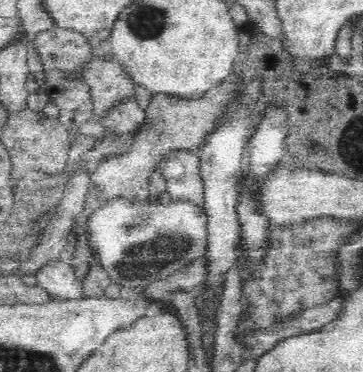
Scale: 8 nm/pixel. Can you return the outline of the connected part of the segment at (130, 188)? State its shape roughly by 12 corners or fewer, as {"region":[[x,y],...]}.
{"region":[[238,77],[202,98],[155,93],[123,155],[91,174],[78,226],[114,197],[144,203],[150,172],[196,150]]}

